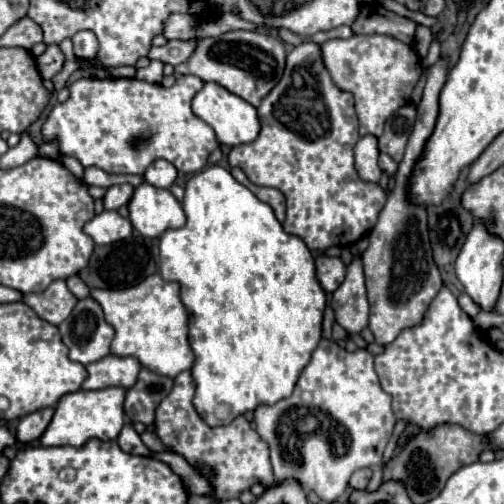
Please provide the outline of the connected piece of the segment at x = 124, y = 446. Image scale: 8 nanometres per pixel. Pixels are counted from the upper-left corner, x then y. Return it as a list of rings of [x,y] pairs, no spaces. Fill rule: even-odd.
[[[126,421],[126,425],[122,427],[122,431],[120,431],[120,435],[118,435],[118,445],[120,445],[120,449],[122,451],[126,451],[126,453],[132,453],[132,455],[152,455],[152,451],[142,443],[142,439],[140,439],[140,435],[134,431],[134,425],[130,423],[130,421]]]

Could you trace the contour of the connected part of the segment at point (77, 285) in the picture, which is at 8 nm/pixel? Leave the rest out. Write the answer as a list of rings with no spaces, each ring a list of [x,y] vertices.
[[[78,275],[66,279],[66,283],[68,283],[68,289],[70,289],[78,299],[84,299],[84,297],[90,295],[90,289],[84,285],[84,281],[82,281]]]

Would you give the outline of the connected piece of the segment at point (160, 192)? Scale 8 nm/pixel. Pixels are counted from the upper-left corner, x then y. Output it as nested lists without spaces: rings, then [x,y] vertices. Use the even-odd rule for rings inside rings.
[[[142,181],[128,201],[128,219],[140,235],[160,237],[164,229],[184,225],[184,211],[168,189],[158,189]]]

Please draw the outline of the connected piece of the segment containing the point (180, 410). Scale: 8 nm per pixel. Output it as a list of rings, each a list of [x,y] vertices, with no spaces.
[[[184,371],[174,379],[172,391],[156,409],[156,435],[162,439],[162,443],[168,445],[174,453],[184,455],[188,463],[194,467],[210,465],[212,467],[210,481],[216,489],[214,495],[218,499],[234,499],[242,491],[250,489],[254,483],[266,487],[274,485],[276,479],[272,475],[268,445],[264,445],[264,441],[250,427],[246,417],[238,415],[230,425],[210,427],[196,413],[192,397],[194,397],[194,379],[190,371]]]

